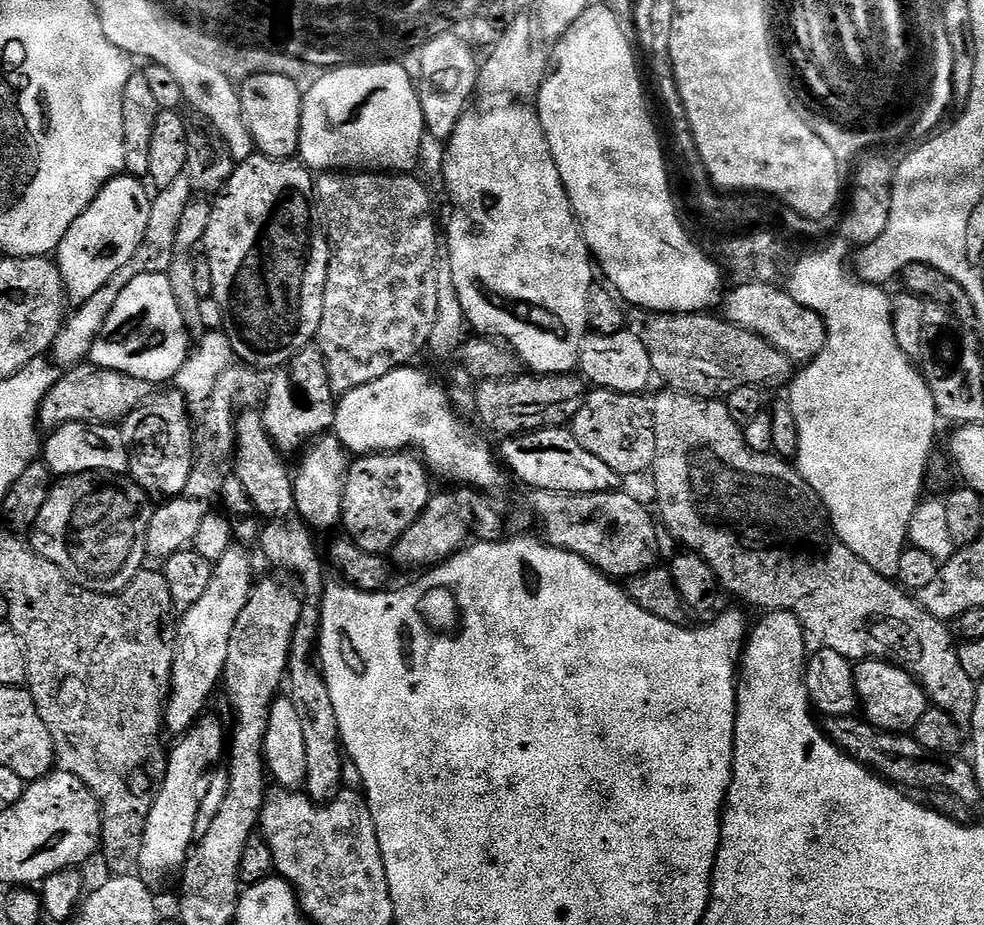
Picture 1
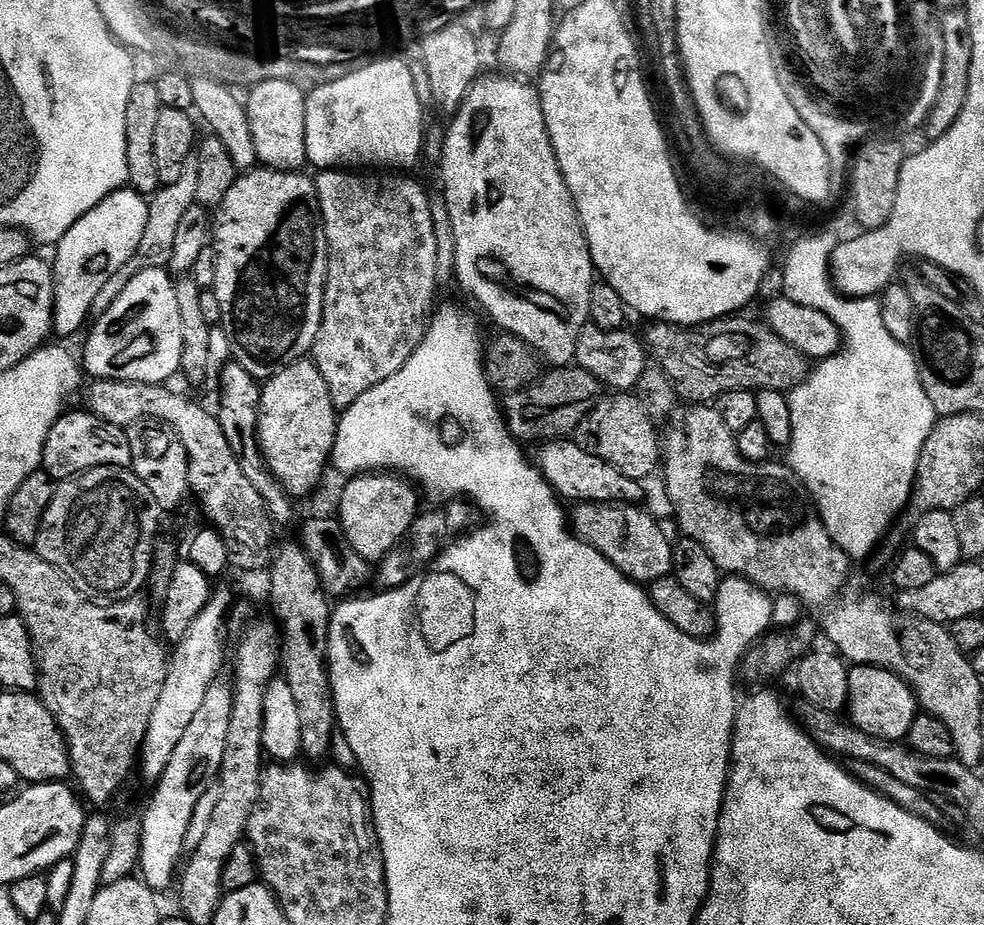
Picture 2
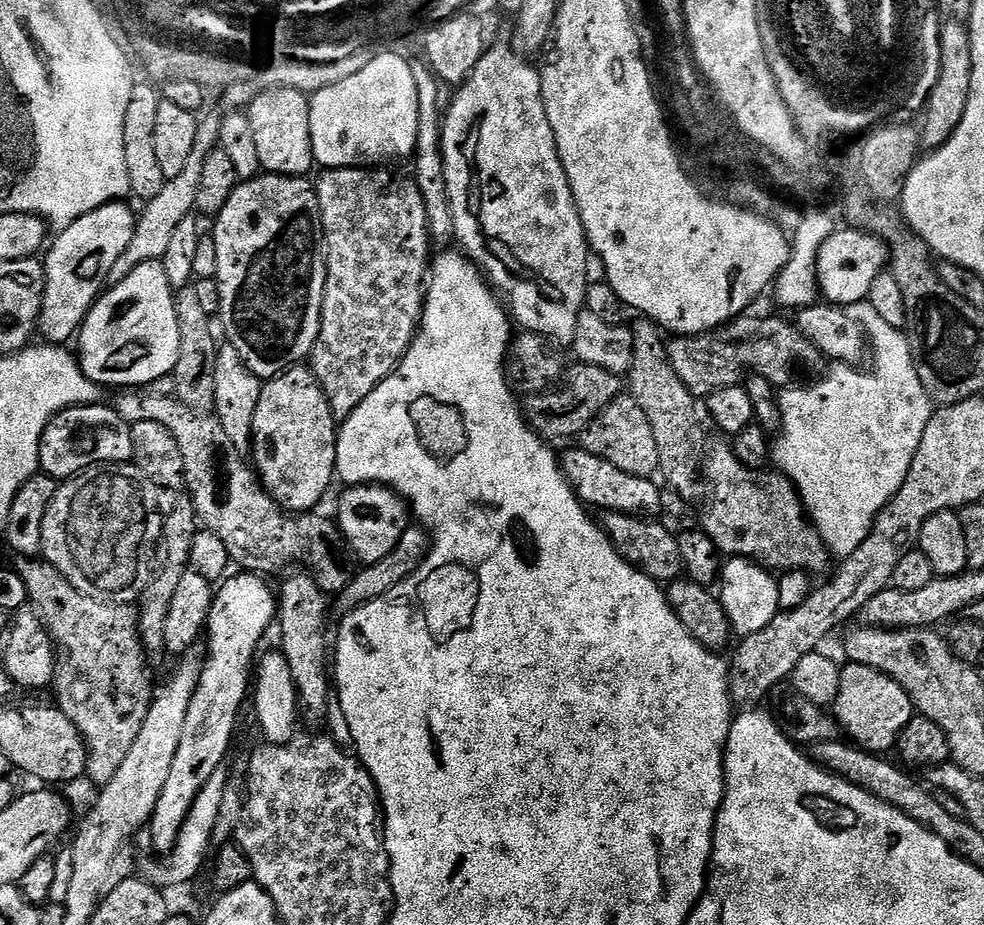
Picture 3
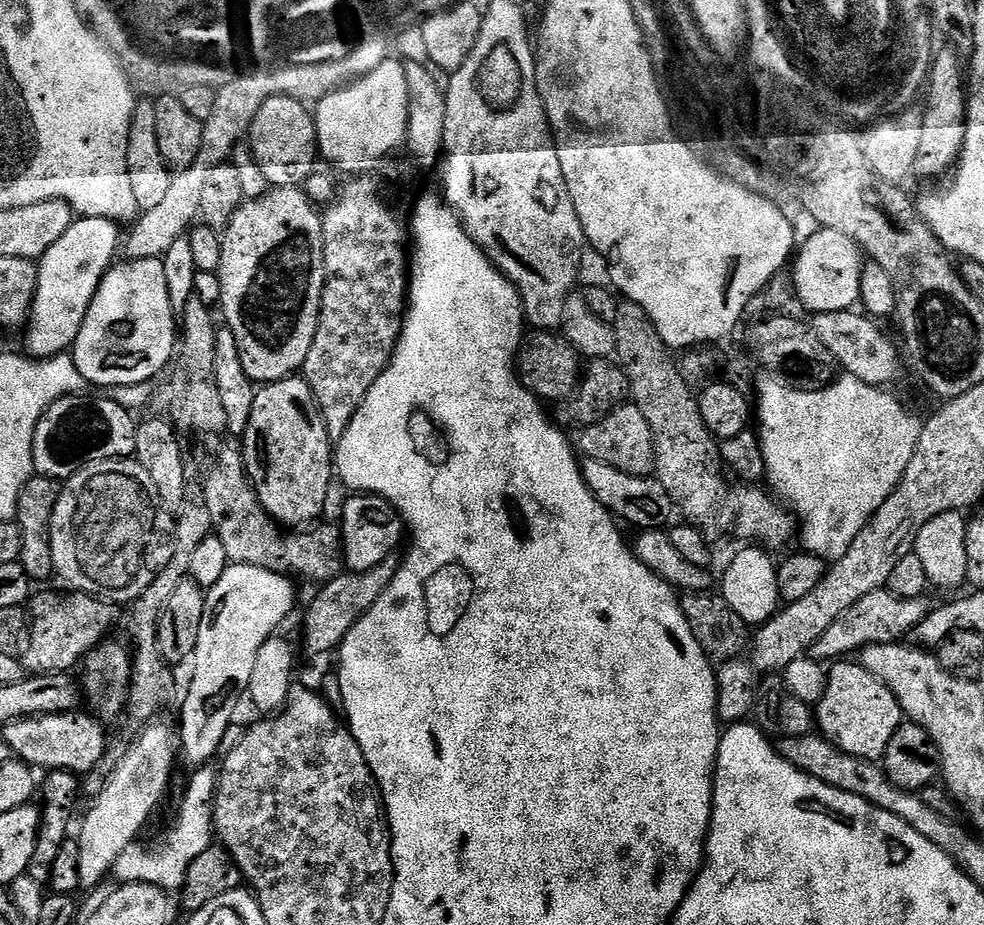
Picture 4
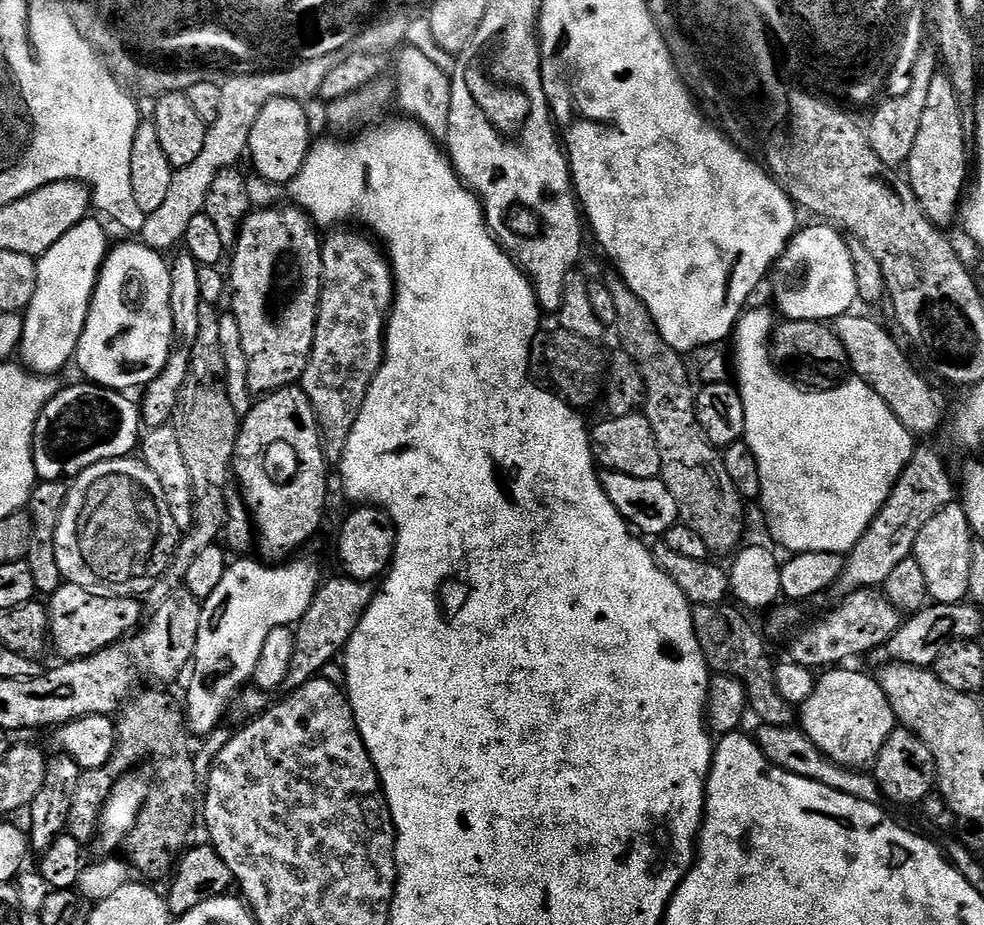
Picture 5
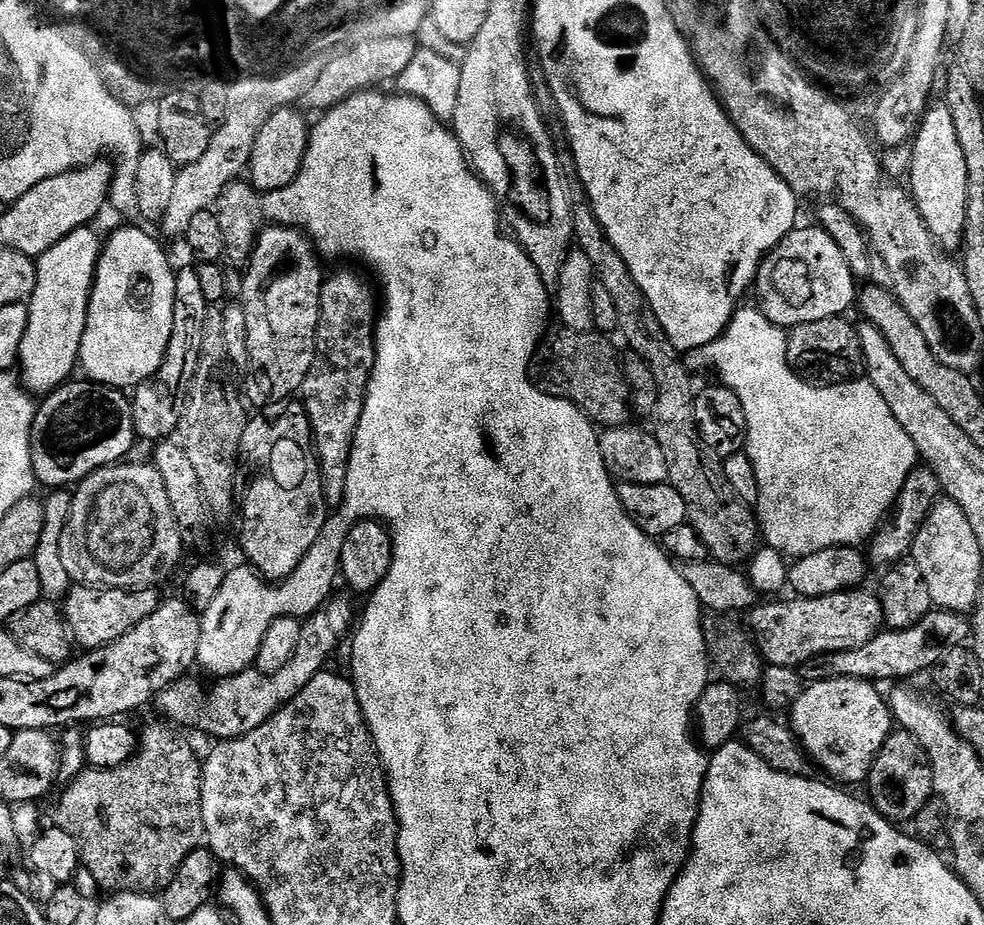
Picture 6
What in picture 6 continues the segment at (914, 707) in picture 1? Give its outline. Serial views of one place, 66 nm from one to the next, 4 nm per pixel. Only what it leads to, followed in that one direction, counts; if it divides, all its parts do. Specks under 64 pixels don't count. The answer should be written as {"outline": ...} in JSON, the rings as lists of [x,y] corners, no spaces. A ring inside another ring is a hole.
{"outline":[[[854,678],[823,680],[808,684],[790,709],[790,727],[799,736],[809,761],[841,785],[863,785],[867,781],[868,772],[874,766],[886,738],[894,731],[892,710],[885,693],[876,688],[879,687],[875,683]]]}

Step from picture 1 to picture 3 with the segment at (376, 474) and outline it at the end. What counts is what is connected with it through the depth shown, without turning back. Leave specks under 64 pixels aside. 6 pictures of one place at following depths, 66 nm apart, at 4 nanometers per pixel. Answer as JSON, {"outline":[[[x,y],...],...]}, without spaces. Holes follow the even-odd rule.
{"outline":[[[360,482],[345,488],[348,489],[341,494],[335,515],[346,542],[352,547],[353,557],[364,566],[382,562],[382,558],[400,544],[402,534],[410,527],[410,509],[404,497],[382,484]]]}

